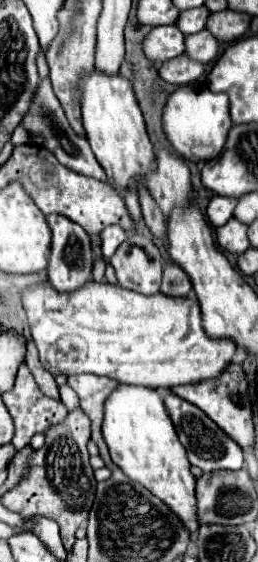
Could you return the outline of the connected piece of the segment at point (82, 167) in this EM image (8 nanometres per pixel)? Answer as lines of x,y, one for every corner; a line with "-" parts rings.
49,79
39,83
37,95
35,95
35,101
33,101
33,109
29,109
29,113
25,115
23,125
27,127
29,133
41,133
45,137
45,147
49,151
53,151
53,155
59,159
59,163
65,165
67,169
71,169
75,173
81,173
81,175
87,175
87,177
93,177
93,179
103,181
103,183
111,183
105,175
105,169
97,163
97,159
95,159
95,155
89,147
89,141
83,135
73,133
73,129
69,127
69,121
67,121
65,113
61,111
59,99
55,97
55,93
51,89

